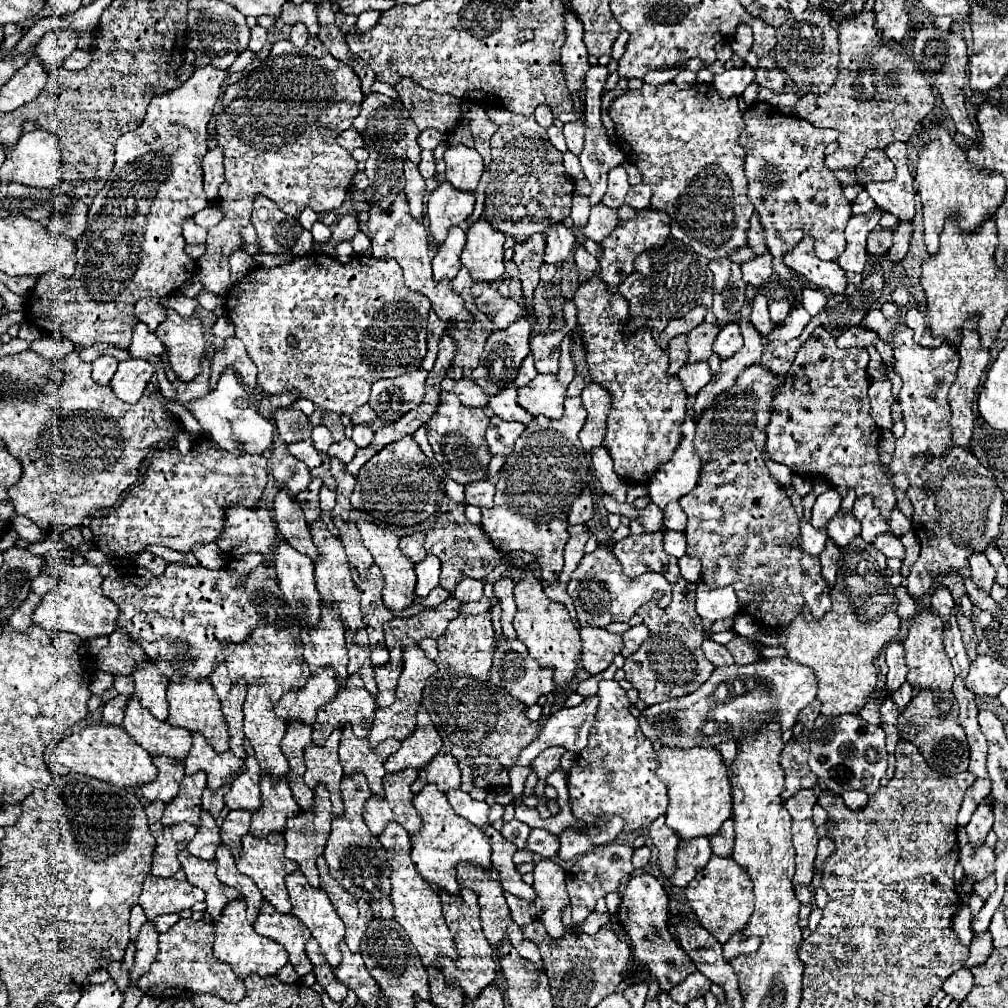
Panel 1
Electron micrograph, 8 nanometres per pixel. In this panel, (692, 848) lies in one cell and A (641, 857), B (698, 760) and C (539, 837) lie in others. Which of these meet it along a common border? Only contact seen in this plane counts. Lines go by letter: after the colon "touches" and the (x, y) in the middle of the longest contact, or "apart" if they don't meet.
A: apart
B: touches (694, 837)
C: apart

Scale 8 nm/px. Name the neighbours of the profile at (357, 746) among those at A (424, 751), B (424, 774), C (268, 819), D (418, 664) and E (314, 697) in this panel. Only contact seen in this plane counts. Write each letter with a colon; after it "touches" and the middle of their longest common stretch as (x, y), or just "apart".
A: touches (388, 756)
B: apart
C: apart
D: touches (381, 741)
E: apart

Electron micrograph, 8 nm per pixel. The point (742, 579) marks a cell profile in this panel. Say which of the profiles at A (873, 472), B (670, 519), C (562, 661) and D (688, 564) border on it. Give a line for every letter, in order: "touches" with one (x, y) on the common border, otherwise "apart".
A: touches (770, 412)
B: touches (685, 514)
C: apart
D: touches (699, 562)

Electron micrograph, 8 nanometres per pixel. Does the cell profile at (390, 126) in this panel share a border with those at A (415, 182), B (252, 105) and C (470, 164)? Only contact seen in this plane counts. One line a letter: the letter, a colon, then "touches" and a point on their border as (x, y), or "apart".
A: touches (411, 162)
B: touches (359, 111)
C: apart

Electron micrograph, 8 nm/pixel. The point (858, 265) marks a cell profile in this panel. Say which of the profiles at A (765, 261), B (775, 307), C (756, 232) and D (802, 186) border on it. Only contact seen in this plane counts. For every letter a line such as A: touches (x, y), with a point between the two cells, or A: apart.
A: apart
B: apart
C: apart
D: touches (844, 237)

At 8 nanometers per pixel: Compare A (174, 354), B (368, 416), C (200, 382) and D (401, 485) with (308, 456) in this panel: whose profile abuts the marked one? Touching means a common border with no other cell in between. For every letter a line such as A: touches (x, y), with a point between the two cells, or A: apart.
A: apart
B: apart
C: apart
D: apart

